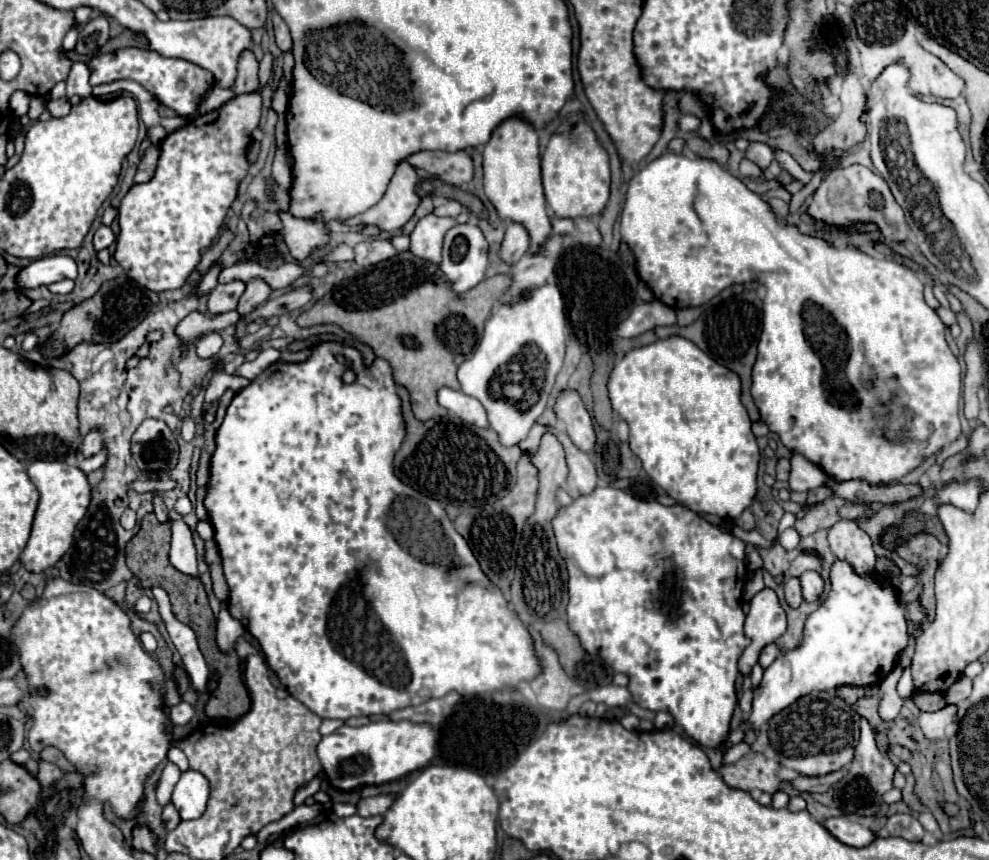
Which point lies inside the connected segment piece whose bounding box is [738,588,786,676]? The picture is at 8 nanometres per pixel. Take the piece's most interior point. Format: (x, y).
(765, 621)

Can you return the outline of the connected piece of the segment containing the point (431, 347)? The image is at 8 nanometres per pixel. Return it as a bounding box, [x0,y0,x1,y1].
[296,252,510,420]

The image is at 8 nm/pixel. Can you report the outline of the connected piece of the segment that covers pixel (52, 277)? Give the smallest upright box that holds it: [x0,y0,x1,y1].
[18,254,78,288]

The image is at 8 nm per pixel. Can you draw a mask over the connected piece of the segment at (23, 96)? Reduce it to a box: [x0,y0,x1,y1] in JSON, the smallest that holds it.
[10,90,30,116]

